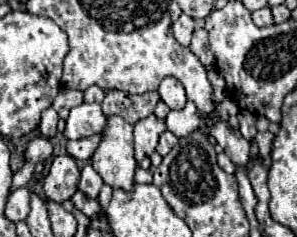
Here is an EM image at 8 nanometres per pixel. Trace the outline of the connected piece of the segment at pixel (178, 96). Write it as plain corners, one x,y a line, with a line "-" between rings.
167,77
159,85
159,95
167,103
169,109
183,109
187,99
185,99
185,89
175,77

